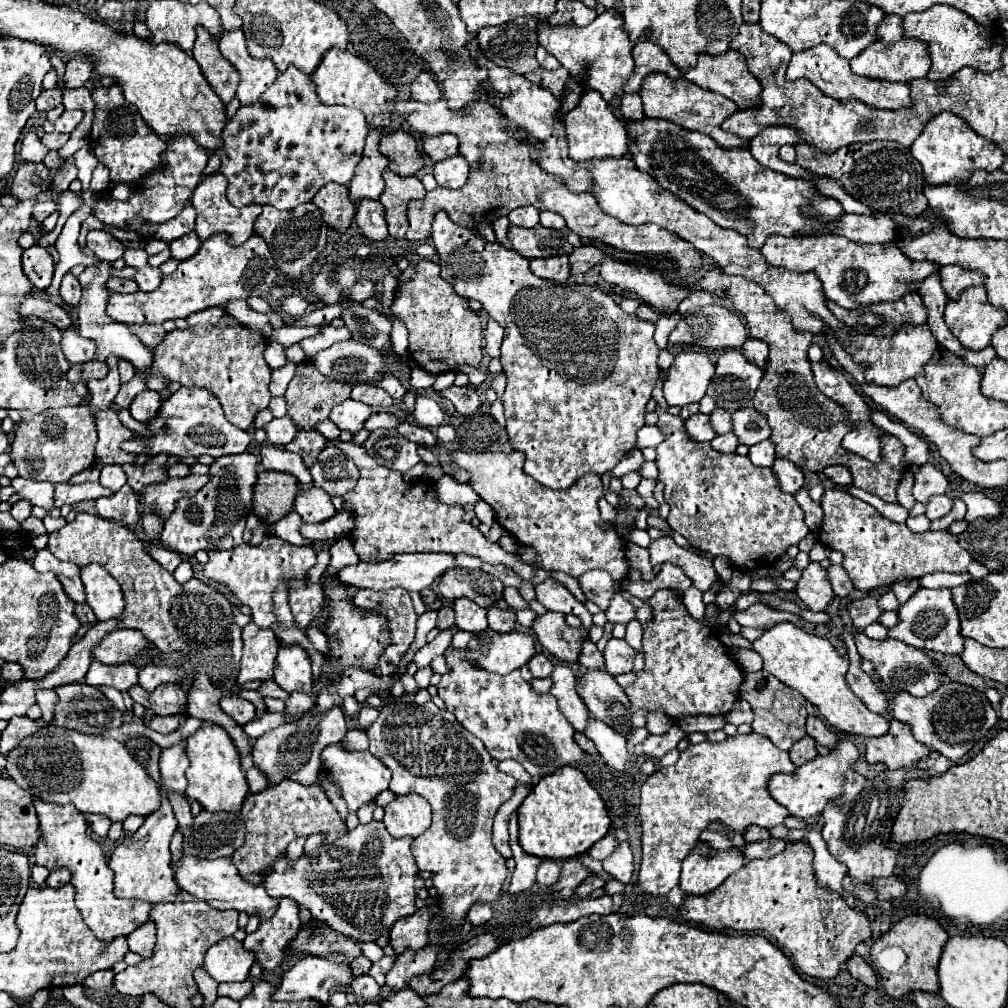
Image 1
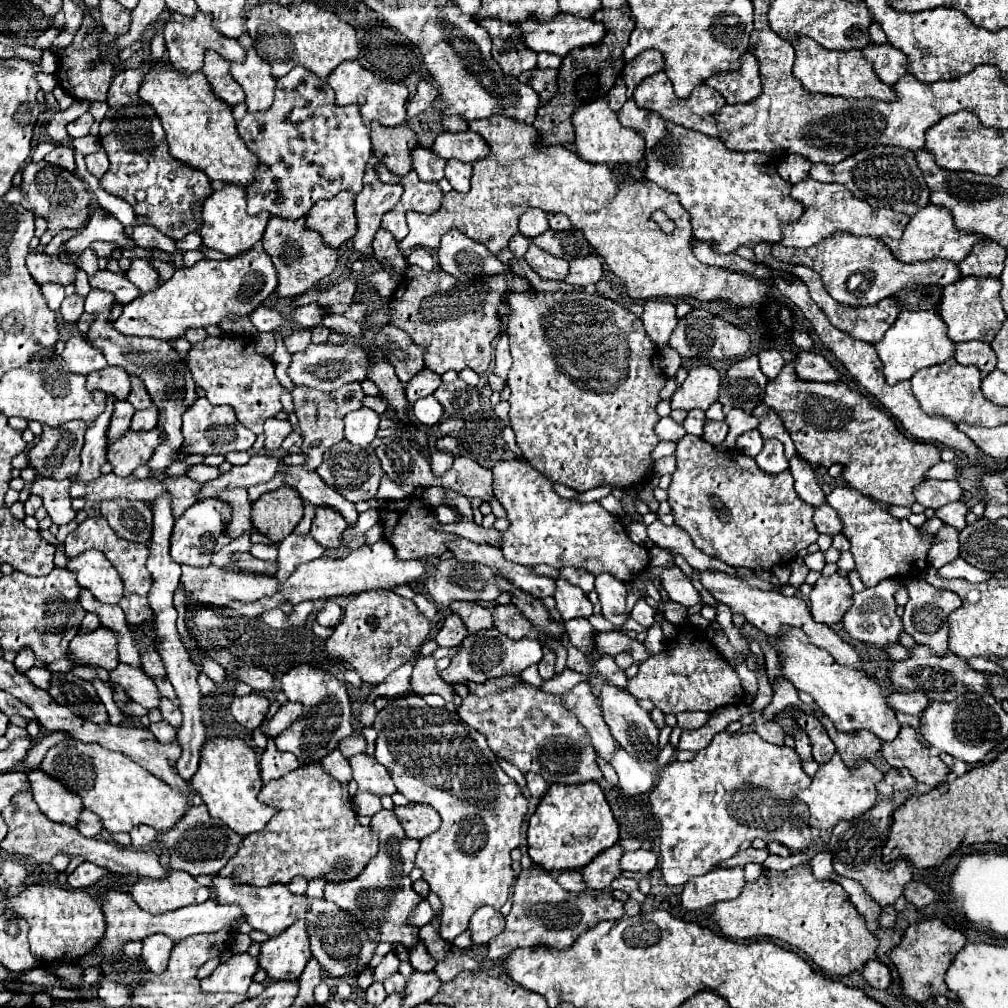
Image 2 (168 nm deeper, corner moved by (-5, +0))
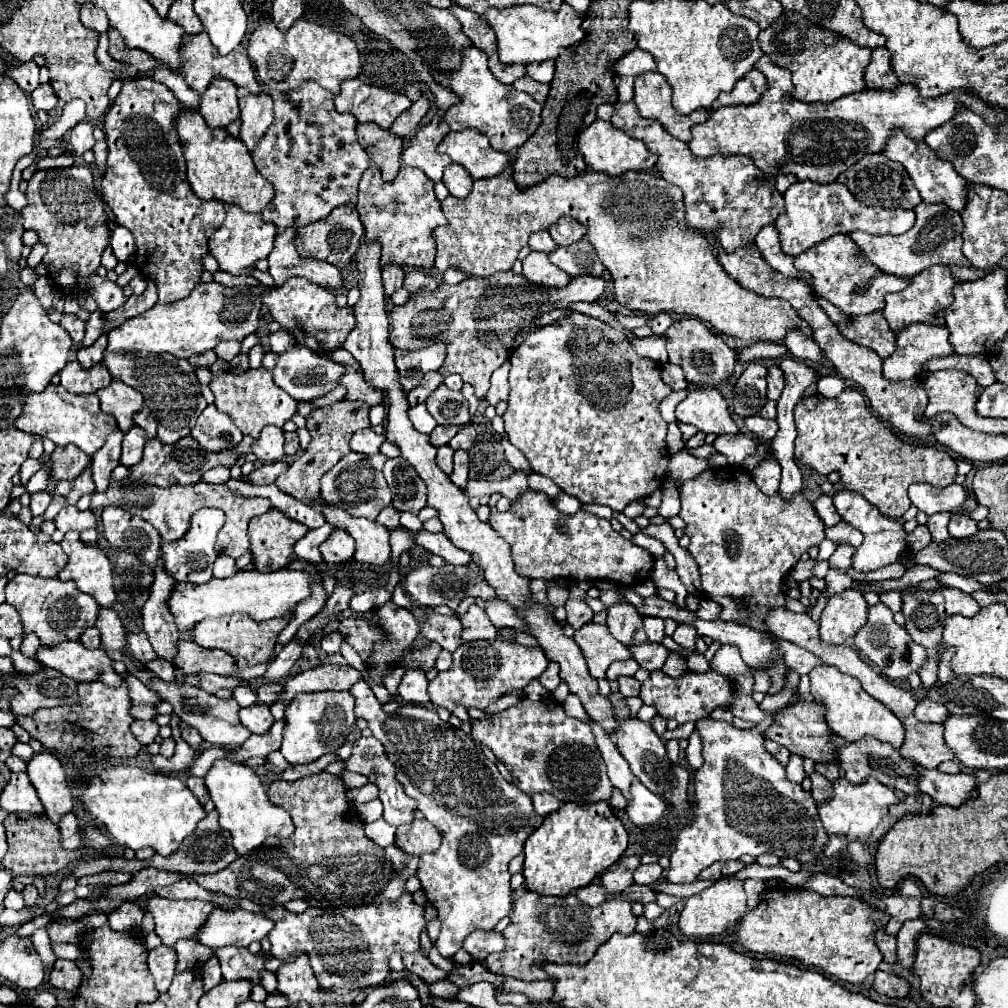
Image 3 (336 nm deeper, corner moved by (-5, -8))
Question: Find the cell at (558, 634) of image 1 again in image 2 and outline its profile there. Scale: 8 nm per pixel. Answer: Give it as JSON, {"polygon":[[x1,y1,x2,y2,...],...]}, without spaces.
{"polygon":[[617,631,595,633,593,643,595,643,593,649,597,649,597,653,601,653,601,655,611,655,611,657,615,657,617,653,625,651,625,653,629,653,637,663,643,663,643,661,649,657,649,655,645,653,643,643,633,641,633,639,629,639,627,635,617,633]]}

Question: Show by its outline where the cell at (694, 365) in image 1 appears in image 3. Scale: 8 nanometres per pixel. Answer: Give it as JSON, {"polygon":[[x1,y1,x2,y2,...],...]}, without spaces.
{"polygon":[[693,389,689,391,687,399,683,399,675,409,679,423,695,425,703,433,739,433,737,423,733,421,725,399,717,389]]}

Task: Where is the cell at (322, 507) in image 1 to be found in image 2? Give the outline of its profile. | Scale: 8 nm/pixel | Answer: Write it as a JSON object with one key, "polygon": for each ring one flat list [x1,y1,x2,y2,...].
{"polygon":[[327,505,315,507,315,519,311,523,311,537,323,547,337,547,341,531,347,527,347,521,335,509]]}

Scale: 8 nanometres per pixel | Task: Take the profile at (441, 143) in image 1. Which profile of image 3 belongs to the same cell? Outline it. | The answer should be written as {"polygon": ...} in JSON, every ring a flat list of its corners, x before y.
{"polygon":[[477,129,449,133,441,141,439,153,447,153,455,163,463,165,473,179,495,177,511,163,511,155,491,149,489,139]]}

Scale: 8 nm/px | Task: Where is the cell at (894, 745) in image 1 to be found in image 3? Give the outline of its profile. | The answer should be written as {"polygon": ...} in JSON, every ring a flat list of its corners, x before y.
{"polygon":[[919,767,919,789,927,793,937,805,961,807,967,799,977,797,979,781,973,775,957,773,947,775,937,769]]}

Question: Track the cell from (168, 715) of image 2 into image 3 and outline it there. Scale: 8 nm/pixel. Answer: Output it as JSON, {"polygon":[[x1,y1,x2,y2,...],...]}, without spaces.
{"polygon":[[181,723,181,733,183,733,183,739,185,739,193,749,199,749,199,747,201,747,203,739,201,739,201,735,199,735,197,729,193,729,193,727]]}

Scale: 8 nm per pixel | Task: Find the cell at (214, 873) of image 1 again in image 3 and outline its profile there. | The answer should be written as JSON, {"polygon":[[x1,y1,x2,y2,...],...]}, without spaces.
{"polygon":[[409,893,389,903,373,903,363,907,341,907,341,909,307,909,301,915,289,913,283,907,265,907,265,915,275,921,275,929,269,933,271,955,281,961,295,961,301,953,309,955,311,969,321,985,321,989,329,991,353,991,375,987,387,981,389,977,389,957,393,953,415,953,419,949,419,935,425,929,423,907,413,901]]}

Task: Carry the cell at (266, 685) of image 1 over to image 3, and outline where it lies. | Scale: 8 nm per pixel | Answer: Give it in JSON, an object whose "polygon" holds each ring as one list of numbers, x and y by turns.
{"polygon":[[189,639,177,641,177,655,175,667,181,669,185,675,189,673,217,673,223,677,233,677,237,671,237,665,233,657,221,649,205,649]]}

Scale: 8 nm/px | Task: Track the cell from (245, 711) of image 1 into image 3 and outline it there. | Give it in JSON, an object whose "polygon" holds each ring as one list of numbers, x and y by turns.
{"polygon":[[255,703,251,707,241,709,239,717,241,717,243,725,247,725,247,729,251,729,251,733,267,733,275,721,273,715,269,713,269,707,263,703]]}

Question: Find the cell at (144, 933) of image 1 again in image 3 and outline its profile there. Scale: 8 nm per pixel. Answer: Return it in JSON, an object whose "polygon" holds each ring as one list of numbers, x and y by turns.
{"polygon":[[159,945,149,951,149,971,155,979,155,987,159,993,165,993,169,989,175,973,175,963,177,963,175,949,167,949,165,945]]}

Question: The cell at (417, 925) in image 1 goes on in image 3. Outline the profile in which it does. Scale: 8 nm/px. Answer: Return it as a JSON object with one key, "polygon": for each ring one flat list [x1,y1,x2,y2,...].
{"polygon":[[437,981,435,985,429,985,429,989,435,997,441,997,445,1001,453,1001,459,995,459,987,453,985,451,981]]}

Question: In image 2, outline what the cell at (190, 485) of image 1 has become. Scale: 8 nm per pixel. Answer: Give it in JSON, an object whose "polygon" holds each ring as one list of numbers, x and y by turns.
{"polygon":[[263,453,253,455,247,465,231,467,231,471,221,473,217,479,211,479,211,481,203,483,203,487,197,493,199,495,198,499,203,501,205,498,215,497,221,491,265,483,265,481,275,477,277,463,279,463,279,459,275,455,271,455,271,457,263,455]]}

